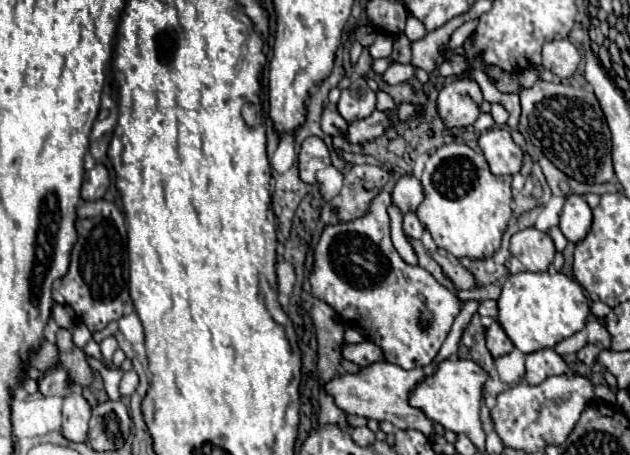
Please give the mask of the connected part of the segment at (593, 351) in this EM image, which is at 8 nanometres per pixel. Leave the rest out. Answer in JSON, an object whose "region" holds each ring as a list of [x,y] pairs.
{"region":[[[586,344],[584,348],[578,350],[578,358],[580,358],[584,364],[588,364],[588,366],[592,366],[592,364],[596,362],[598,354],[600,354],[600,348],[594,346],[594,344]]]}

